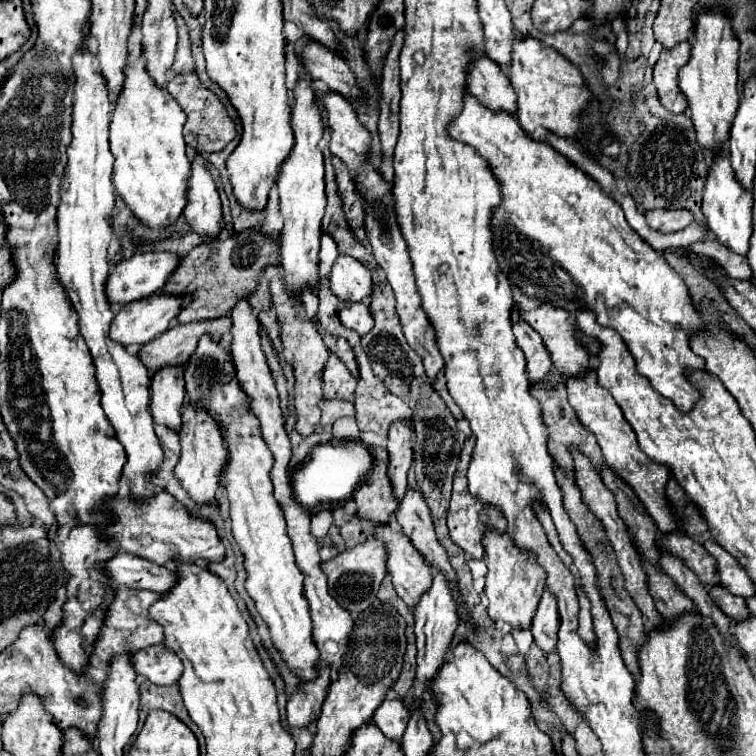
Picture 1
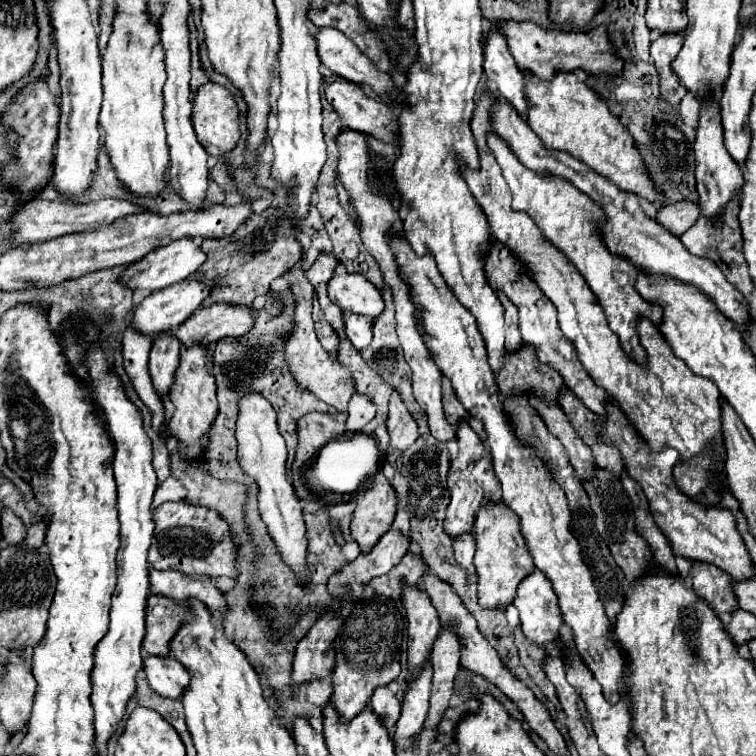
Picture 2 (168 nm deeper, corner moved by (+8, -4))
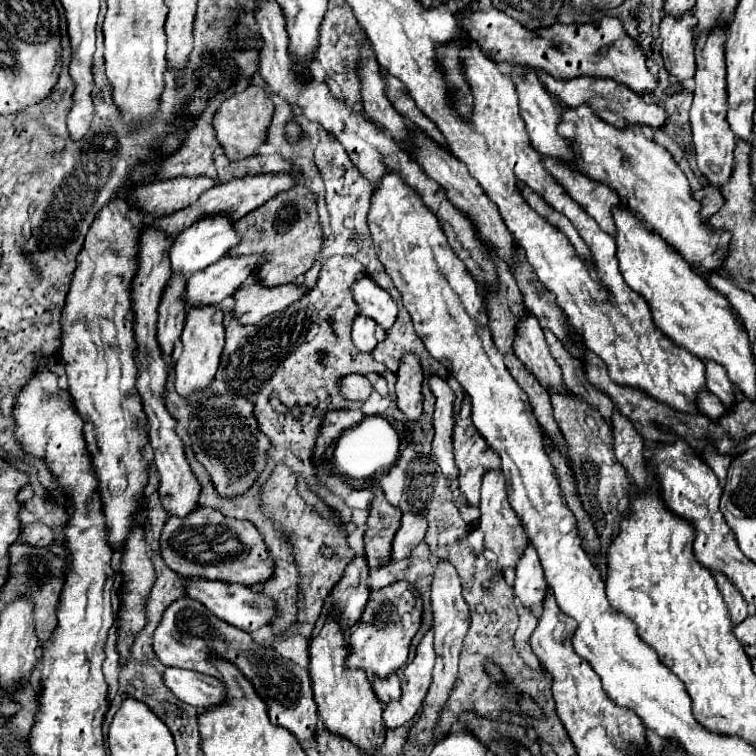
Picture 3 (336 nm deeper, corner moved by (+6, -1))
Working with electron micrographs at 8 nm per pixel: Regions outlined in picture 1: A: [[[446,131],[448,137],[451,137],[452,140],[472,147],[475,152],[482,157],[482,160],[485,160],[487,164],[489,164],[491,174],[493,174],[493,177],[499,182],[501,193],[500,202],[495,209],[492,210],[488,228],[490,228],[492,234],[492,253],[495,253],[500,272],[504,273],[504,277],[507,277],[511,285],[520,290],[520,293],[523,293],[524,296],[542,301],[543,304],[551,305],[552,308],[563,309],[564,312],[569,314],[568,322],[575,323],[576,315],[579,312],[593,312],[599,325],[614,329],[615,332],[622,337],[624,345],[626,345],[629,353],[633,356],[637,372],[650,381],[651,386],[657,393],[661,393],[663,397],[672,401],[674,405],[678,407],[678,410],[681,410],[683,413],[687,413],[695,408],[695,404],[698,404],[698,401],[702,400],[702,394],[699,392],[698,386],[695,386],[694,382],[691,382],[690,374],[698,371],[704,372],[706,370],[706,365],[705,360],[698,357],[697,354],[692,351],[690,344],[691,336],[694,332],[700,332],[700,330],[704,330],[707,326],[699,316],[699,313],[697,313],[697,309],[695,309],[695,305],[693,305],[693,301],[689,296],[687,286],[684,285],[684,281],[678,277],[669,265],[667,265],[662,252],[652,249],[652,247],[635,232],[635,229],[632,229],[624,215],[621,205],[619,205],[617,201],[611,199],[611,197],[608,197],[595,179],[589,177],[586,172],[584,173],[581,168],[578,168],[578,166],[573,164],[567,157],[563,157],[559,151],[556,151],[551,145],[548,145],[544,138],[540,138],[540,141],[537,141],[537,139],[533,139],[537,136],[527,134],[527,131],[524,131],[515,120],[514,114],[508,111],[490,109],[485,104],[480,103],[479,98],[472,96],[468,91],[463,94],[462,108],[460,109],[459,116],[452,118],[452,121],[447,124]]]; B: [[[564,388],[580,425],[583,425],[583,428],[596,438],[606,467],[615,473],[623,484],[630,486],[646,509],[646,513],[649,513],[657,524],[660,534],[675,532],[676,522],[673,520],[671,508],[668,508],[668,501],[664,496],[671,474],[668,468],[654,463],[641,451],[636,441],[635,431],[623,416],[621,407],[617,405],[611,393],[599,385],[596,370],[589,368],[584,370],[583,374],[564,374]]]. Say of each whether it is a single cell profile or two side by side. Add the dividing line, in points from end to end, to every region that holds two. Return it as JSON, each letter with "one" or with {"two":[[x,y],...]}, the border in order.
{"A":"one","B":"one"}

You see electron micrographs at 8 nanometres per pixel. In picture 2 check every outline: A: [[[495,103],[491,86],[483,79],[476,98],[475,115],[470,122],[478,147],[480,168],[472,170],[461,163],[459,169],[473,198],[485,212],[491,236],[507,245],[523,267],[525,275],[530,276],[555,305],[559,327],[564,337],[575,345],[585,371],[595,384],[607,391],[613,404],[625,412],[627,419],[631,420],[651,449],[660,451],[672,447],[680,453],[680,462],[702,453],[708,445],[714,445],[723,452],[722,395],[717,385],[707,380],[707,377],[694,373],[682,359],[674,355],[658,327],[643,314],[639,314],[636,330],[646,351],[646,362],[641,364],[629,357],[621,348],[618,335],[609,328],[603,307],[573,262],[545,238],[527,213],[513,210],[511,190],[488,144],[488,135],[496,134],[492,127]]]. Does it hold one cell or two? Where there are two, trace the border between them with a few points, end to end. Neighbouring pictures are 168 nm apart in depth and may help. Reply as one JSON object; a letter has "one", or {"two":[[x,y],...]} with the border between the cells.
{"A":"one"}

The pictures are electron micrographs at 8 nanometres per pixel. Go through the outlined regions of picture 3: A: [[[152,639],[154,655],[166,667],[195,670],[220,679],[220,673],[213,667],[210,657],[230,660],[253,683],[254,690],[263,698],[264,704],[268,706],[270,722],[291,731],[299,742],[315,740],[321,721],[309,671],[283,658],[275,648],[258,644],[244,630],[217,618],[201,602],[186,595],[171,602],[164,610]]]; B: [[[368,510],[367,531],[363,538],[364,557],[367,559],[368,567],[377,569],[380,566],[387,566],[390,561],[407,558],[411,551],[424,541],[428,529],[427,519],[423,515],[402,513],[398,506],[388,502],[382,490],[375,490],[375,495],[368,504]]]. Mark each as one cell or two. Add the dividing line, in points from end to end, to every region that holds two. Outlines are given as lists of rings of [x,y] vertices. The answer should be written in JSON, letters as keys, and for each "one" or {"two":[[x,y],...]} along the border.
{"A":"one","B":{"two":[[402,513],[398,528],[390,544],[389,556],[391,560]]}}

